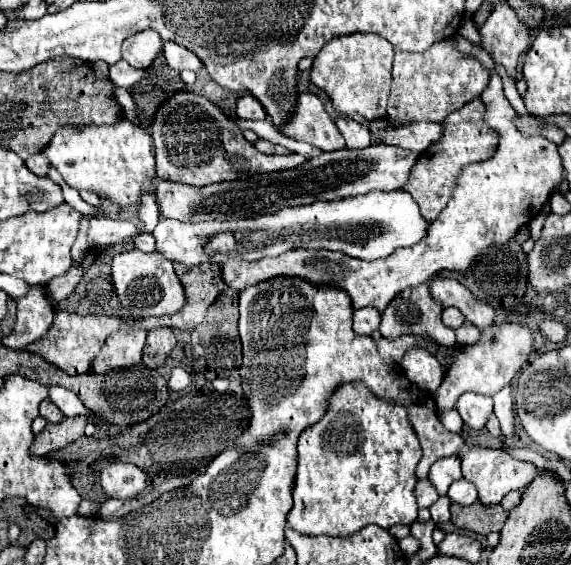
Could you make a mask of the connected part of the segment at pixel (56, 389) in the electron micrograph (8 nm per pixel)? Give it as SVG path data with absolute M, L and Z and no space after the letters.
M47 386L47 396L53 404L59 406L59 410L65 414L65 416L79 416L79 414L87 414L91 418L91 422L97 424L97 420L93 418L93 414L81 404L81 400L77 398L75 392L63 388L63 386Z

